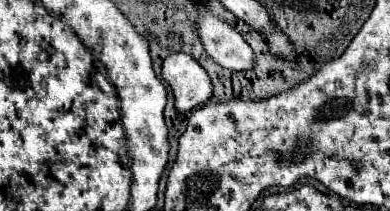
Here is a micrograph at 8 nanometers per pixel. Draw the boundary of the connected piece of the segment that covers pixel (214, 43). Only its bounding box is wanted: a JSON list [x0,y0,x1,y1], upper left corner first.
[199,16,255,70]

